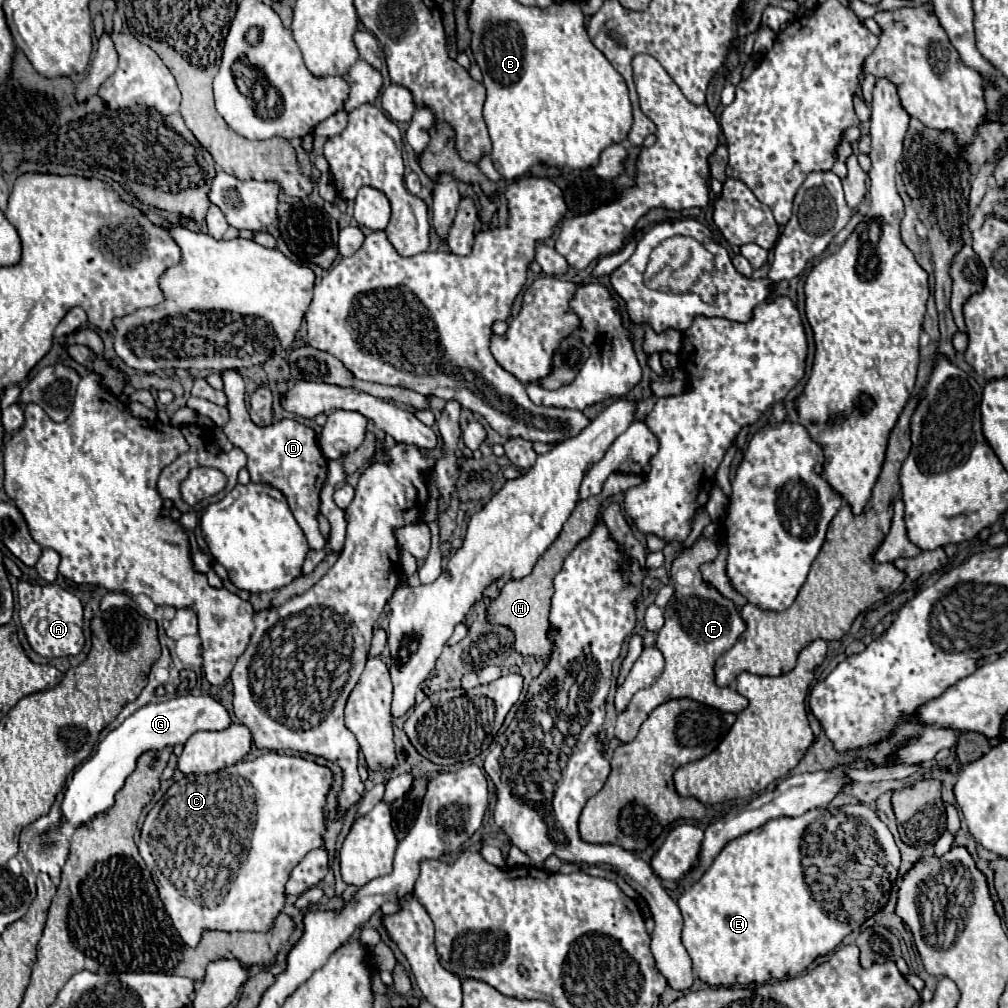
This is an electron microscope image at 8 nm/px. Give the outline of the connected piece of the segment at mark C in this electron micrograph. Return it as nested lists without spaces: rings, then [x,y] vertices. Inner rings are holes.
[[[275,751],[263,753],[261,757],[253,759],[253,761],[243,761],[237,763],[229,769],[211,773],[211,775],[195,775],[195,777],[183,777],[181,781],[175,781],[167,793],[155,803],[155,807],[149,811],[143,829],[141,829],[141,839],[139,839],[139,853],[147,865],[147,869],[151,869],[151,877],[153,883],[157,885],[159,897],[163,901],[163,907],[167,911],[167,915],[173,921],[173,927],[177,929],[177,933],[181,935],[181,939],[189,945],[189,947],[197,947],[201,941],[199,937],[203,935],[203,931],[269,931],[273,929],[275,917],[281,913],[287,895],[285,895],[285,883],[293,871],[295,865],[299,865],[303,861],[303,857],[311,851],[311,849],[319,849],[323,845],[323,833],[327,831],[327,817],[325,817],[325,805],[327,805],[327,795],[331,791],[333,785],[333,771],[325,765],[317,765],[315,761],[303,759],[303,757],[295,757],[295,755],[279,755]],[[227,867],[229,875],[225,877],[219,875],[219,871]]]

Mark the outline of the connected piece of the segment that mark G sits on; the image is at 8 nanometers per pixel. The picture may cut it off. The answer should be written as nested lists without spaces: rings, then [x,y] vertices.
[[[183,695],[163,703],[149,703],[137,709],[117,729],[109,731],[109,735],[97,745],[93,757],[89,757],[75,769],[59,805],[61,833],[71,833],[87,825],[99,813],[107,811],[115,801],[115,793],[123,787],[125,777],[133,773],[137,757],[145,751],[165,749],[167,745],[175,743],[185,745],[187,739],[197,731],[225,731],[231,727],[231,723],[233,721],[229,711],[209,695]]]

